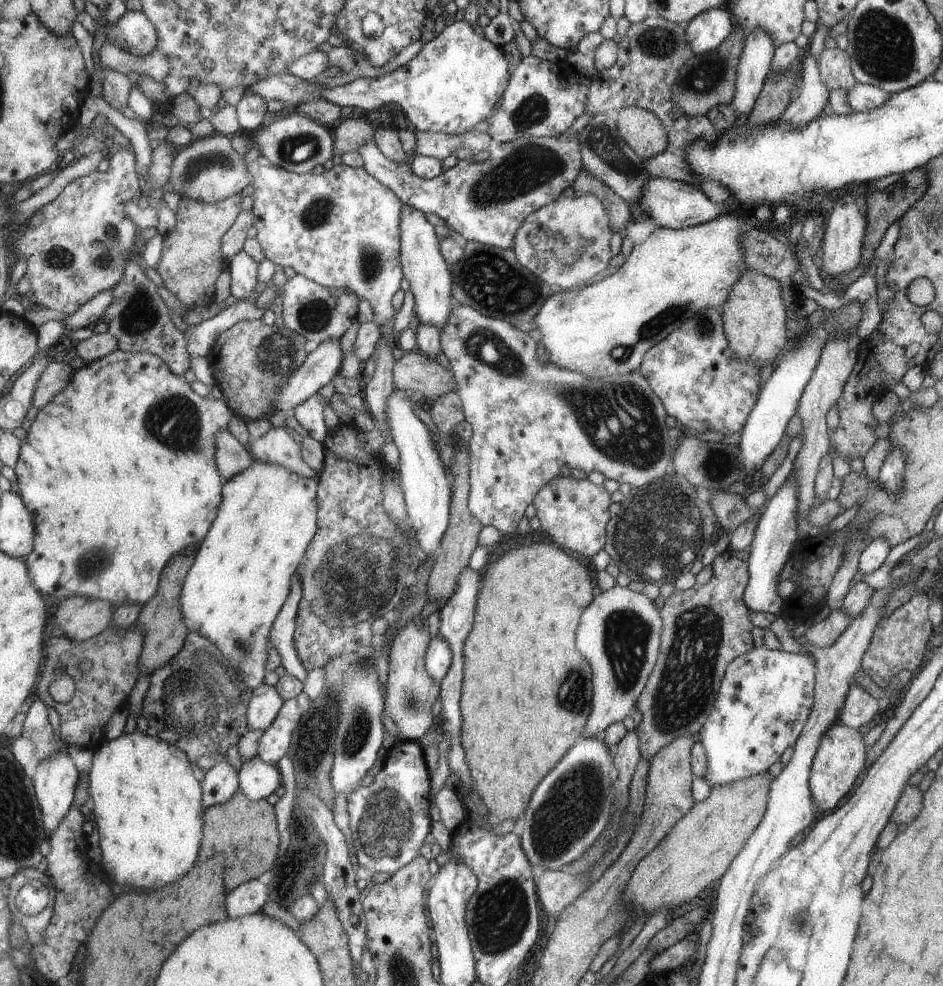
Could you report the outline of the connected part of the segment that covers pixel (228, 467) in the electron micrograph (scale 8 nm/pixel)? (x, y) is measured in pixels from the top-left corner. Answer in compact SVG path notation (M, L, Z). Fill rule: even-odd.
M225 429L216 432L216 468L223 480L244 471L251 463L251 456L238 440Z

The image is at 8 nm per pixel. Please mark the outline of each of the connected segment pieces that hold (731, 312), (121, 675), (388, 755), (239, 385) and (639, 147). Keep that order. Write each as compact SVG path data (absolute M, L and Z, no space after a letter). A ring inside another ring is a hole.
M744 270L744 275L733 283L728 299L719 307L723 318L725 336L731 350L741 361L754 365L773 365L777 354L785 344L785 309L783 298L779 296L777 279L765 276L763 273Z
M135 623L128 627L120 627L111 625L106 628L100 635L94 636L86 641L73 641L65 634L61 637L51 637L46 644L45 668L41 671L40 684L38 681L35 690L35 696L40 696L51 708L58 713L61 722L61 737L64 742L69 744L77 744L82 748L95 752L103 746L106 736L106 726L109 719L116 710L127 706L129 700L129 692L133 688L135 681L139 675L139 658L140 652L143 650L144 637L143 633L135 626ZM90 660L93 663L91 670L84 672L79 666L80 662ZM59 662L66 667L66 674L70 675L75 684L75 694L73 698L66 703L59 703L53 700L53 696L49 694L49 686L53 682L53 678L57 678L57 667Z
M397 738L386 750L382 767L371 783L355 788L346 796L355 860L359 867L372 873L399 871L415 859L429 832L429 774L421 747L417 741Z
M259 319L233 323L215 336L210 352L206 354L213 378L219 385L223 399L236 416L261 418L271 410L271 402L296 368L307 358L304 336L291 332L287 327L262 324Z
M623 107L613 113L620 137L641 160L667 150L665 132L655 115L641 107Z

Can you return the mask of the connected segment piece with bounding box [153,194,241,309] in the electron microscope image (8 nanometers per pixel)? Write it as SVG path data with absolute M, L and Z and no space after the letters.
M238 194L211 204L181 198L178 201L175 226L163 236L160 257L153 269L162 276L169 293L173 293L187 309L203 304L207 306L213 300L213 284L223 268L223 258L219 254L221 236L239 214L239 202L241 196Z

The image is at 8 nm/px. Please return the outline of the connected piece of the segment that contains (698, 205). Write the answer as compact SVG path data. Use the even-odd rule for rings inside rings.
M666 178L649 179L641 202L646 214L656 222L657 226L670 229L693 226L714 219L717 215L731 213L724 208L722 202L713 204L698 186Z

